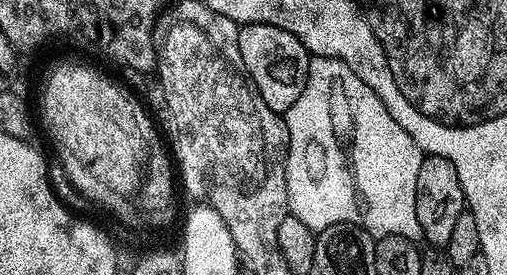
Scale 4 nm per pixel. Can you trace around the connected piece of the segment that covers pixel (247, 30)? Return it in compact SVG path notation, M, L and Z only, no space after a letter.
M272 24L243 25L238 31L238 47L242 57L242 69L250 75L251 82L258 90L258 95L272 108L272 112L285 115L292 104L296 104L300 92L304 92L304 84L308 76L308 64L311 54L292 36L292 32L284 32L284 28L276 28Z

